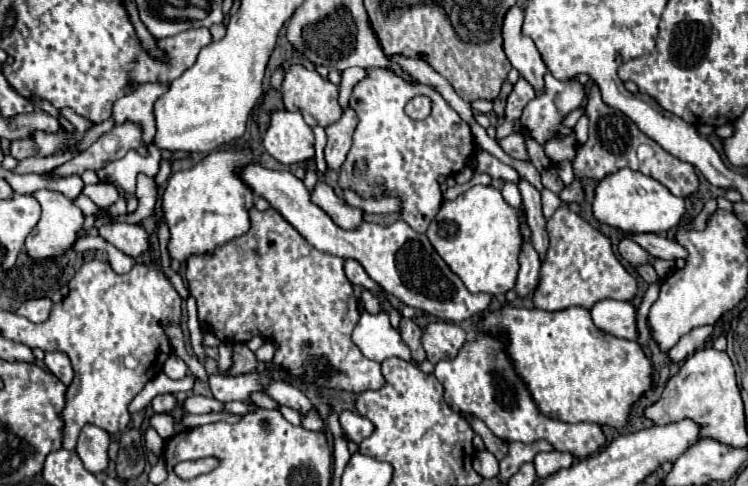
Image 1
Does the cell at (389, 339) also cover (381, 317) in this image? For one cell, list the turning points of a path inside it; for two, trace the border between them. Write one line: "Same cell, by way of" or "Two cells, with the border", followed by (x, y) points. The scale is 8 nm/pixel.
Same cell, by way of (381, 328)

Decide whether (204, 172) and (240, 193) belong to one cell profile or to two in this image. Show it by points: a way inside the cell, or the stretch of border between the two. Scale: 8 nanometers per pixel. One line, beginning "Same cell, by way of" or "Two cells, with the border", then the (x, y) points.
Same cell, by way of (223, 176)

